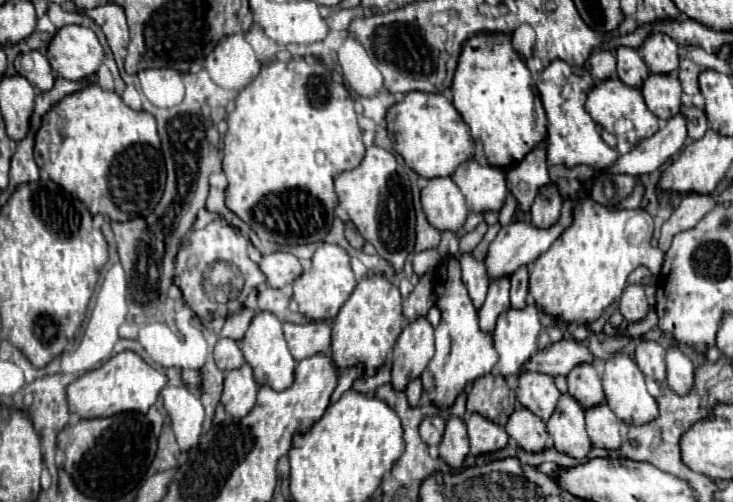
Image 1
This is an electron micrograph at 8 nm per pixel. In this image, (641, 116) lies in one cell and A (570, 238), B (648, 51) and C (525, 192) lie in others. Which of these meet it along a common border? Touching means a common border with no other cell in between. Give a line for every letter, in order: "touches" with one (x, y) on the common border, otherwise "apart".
A: apart
B: apart
C: apart

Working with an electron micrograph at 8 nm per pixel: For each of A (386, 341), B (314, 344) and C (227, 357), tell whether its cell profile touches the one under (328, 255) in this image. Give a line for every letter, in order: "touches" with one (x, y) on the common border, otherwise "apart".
A: touches (344, 302)
B: touches (319, 320)
C: apart

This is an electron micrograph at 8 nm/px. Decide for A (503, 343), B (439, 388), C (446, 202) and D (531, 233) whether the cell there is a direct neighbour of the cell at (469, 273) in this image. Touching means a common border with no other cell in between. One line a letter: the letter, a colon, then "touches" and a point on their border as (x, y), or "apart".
A: apart
B: touches (465, 285)
C: apart
D: touches (485, 271)

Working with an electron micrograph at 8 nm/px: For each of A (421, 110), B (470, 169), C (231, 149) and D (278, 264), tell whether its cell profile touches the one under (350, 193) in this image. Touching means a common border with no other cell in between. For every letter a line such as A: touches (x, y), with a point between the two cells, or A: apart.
A: touches (397, 156)
B: apart
C: touches (342, 172)
D: apart

